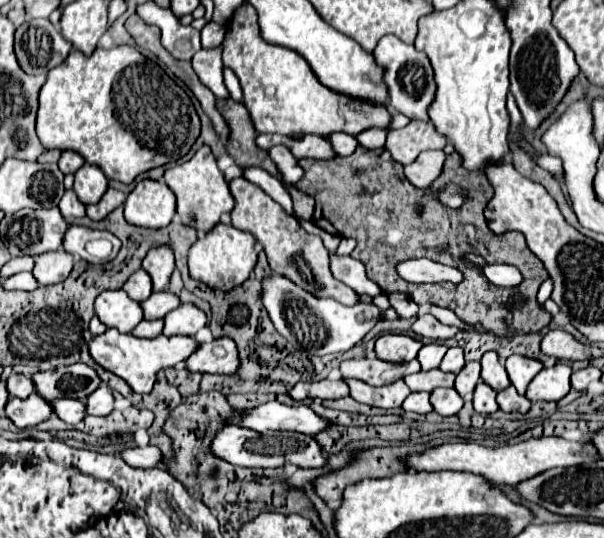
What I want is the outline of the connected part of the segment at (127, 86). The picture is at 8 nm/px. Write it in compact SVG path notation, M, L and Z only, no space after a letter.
M121 44L113 48L95 48L91 56L71 50L65 62L51 68L39 92L35 130L45 148L75 150L85 158L85 162L97 164L107 178L129 184L141 172L185 156L197 140L201 126L187 92L177 86L157 62L145 58L137 48Z

